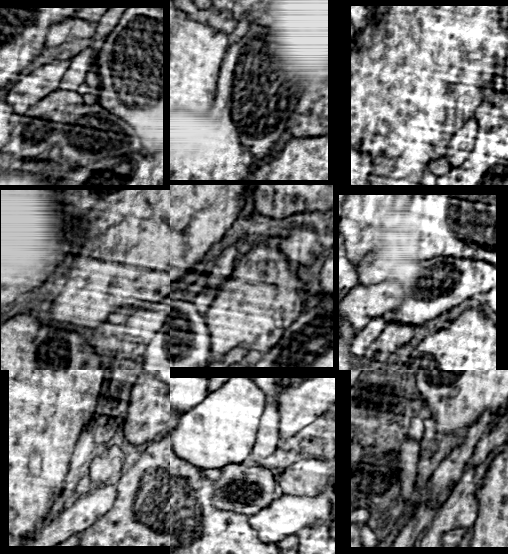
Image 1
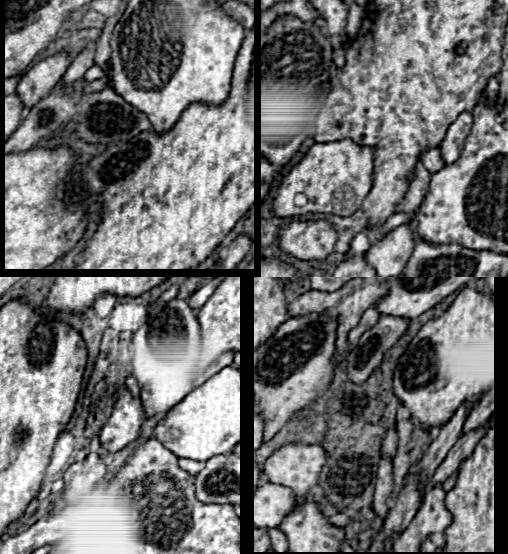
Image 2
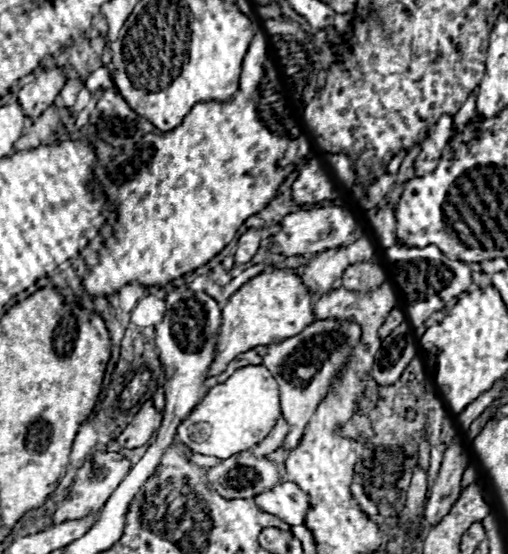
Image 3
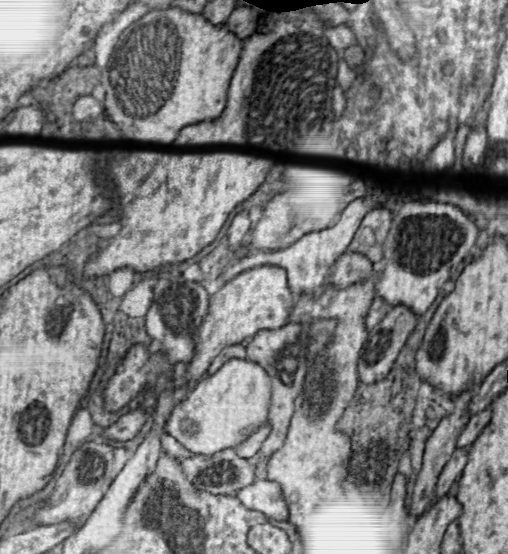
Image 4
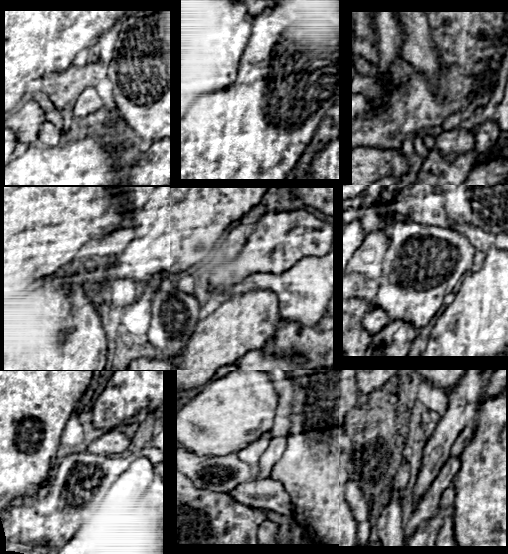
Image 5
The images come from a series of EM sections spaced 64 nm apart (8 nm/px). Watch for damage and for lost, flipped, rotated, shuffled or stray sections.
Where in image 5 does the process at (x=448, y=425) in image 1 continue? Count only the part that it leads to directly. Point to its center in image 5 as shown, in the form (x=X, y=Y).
(x=492, y=316)

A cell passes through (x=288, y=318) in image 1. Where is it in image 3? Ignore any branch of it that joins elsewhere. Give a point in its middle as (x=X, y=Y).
(x=273, y=306)

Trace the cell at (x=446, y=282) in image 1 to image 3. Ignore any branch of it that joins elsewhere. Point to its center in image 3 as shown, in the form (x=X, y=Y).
(x=413, y=282)

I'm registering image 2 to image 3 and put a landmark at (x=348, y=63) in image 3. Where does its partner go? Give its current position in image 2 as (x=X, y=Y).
(x=370, y=56)

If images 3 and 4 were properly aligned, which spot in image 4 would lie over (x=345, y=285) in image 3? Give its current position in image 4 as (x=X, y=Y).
(x=329, y=272)

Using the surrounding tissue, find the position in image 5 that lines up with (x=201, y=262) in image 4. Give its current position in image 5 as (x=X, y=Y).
(x=195, y=277)

